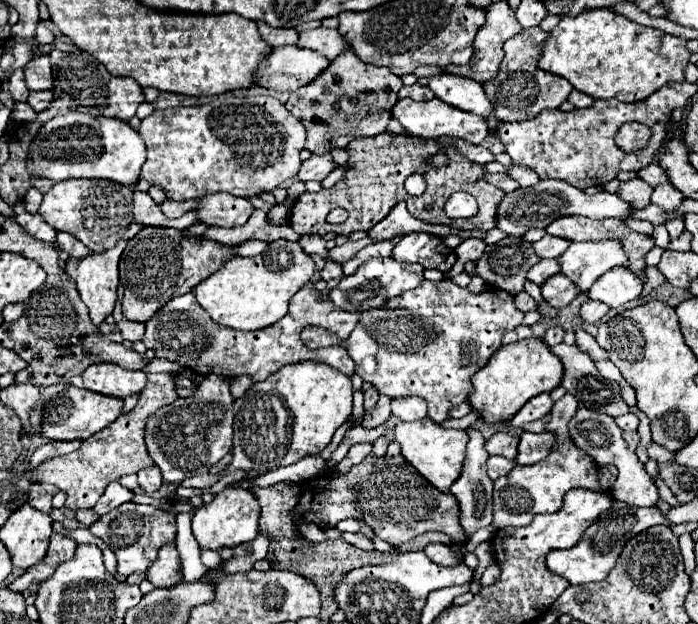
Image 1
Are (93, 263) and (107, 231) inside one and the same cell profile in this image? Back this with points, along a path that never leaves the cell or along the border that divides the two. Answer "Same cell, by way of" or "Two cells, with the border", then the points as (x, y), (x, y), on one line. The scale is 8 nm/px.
Two cells, with the border (91, 251), (103, 252), (104, 250), (109, 250), (111, 247), (115, 246), (115, 243), (118, 242), (119, 239), (123, 239)

